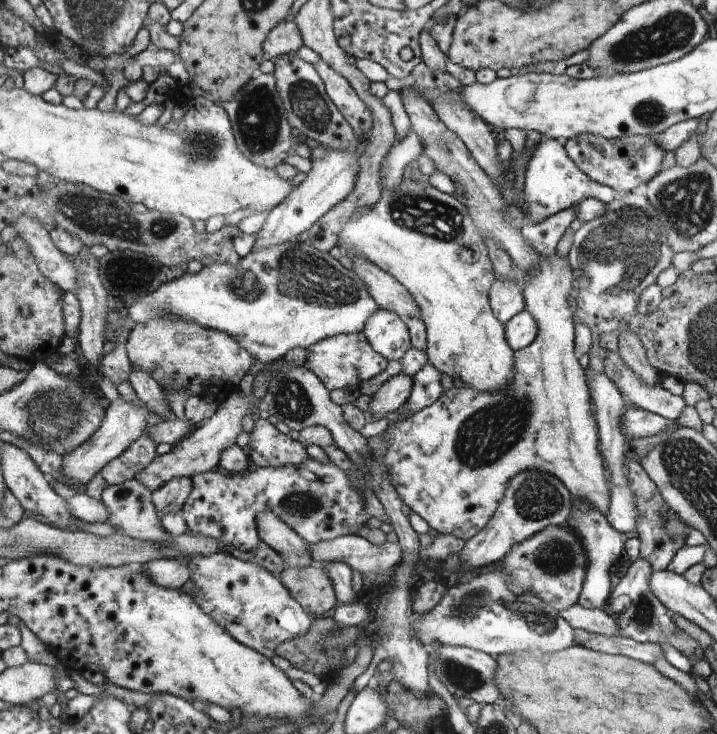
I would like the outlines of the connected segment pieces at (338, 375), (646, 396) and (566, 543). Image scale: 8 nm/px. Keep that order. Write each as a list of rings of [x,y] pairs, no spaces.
[[[363,330],[359,333],[341,333],[307,348],[306,365],[325,383],[330,391],[346,388],[359,388],[363,382],[379,376],[381,372],[387,370],[389,359],[383,356],[367,338]]]
[[[610,352],[610,356],[608,357],[608,362],[609,362],[609,358],[611,358],[611,364],[609,366],[606,366],[606,374],[607,376],[609,376],[609,378],[614,378],[614,380],[617,383],[617,386],[619,386],[622,389],[623,394],[626,395],[627,398],[629,398],[629,400],[634,403],[635,406],[637,407],[641,407],[642,409],[648,410],[648,411],[653,411],[656,412],[657,414],[660,414],[661,416],[664,416],[665,418],[677,421],[678,418],[683,414],[683,411],[685,410],[685,407],[687,406],[686,404],[686,400],[685,397],[683,395],[675,395],[675,394],[671,394],[671,392],[669,392],[669,390],[666,390],[663,387],[650,387],[647,386],[627,365],[626,362],[622,359],[622,357],[618,354],[618,356],[616,354],[613,354]]]
[[[549,527],[538,535],[524,540],[521,544],[513,547],[509,554],[501,562],[501,566],[508,574],[508,585],[521,596],[524,592],[534,592],[545,602],[555,607],[558,611],[567,610],[580,602],[580,596],[588,569],[588,558],[582,540],[567,527]]]

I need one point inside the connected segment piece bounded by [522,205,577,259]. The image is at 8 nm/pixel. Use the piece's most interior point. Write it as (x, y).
(544, 236)

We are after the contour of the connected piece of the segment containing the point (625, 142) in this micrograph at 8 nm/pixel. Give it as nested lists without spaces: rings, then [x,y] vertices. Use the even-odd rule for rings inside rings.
[[[586,134],[565,141],[565,145],[569,156],[589,178],[615,190],[631,193],[662,171],[665,151],[658,145],[657,137],[631,135],[622,139],[606,139]]]

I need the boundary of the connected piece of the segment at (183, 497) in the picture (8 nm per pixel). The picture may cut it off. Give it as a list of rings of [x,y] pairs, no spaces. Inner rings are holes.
[[[192,477],[174,478],[165,483],[158,491],[153,492],[153,500],[160,516],[174,512],[182,514],[194,482]]]

